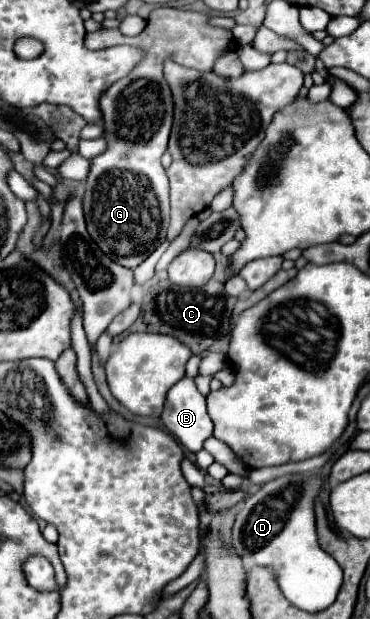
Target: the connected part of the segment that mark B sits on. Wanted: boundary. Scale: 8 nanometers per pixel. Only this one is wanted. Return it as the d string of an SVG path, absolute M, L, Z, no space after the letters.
M183 377L169 389L161 421L165 429L193 453L203 449L203 441L213 433L205 397L197 391L191 377Z

